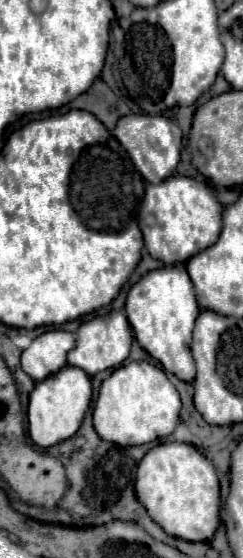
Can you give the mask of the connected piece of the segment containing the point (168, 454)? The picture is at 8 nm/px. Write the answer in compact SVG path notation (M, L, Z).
M166 442L154 446L138 464L136 498L162 530L188 542L206 542L214 536L220 518L220 482L216 468L194 446Z

